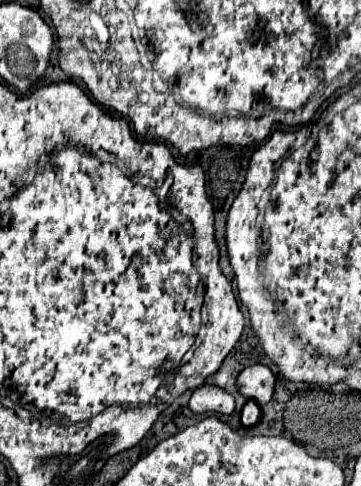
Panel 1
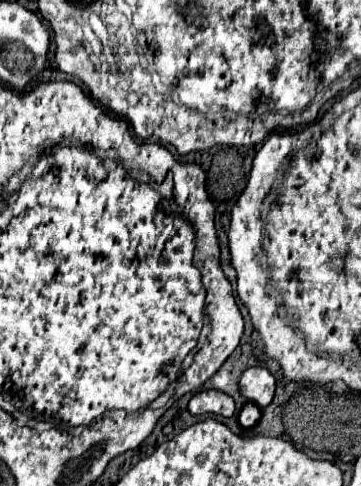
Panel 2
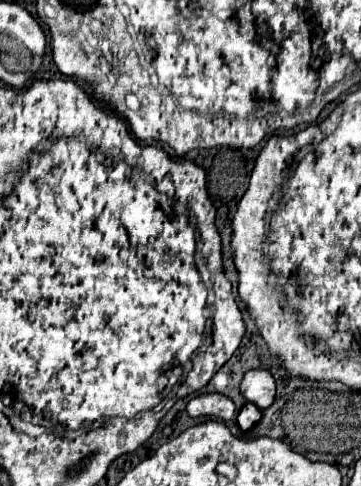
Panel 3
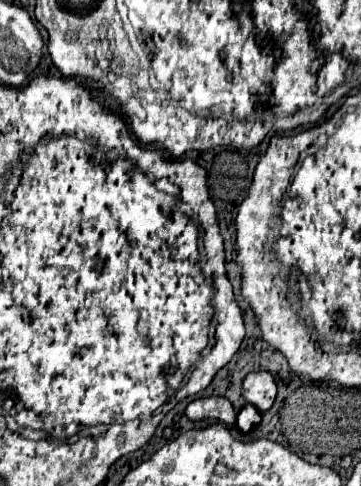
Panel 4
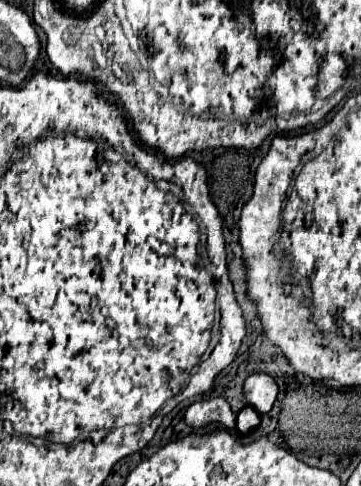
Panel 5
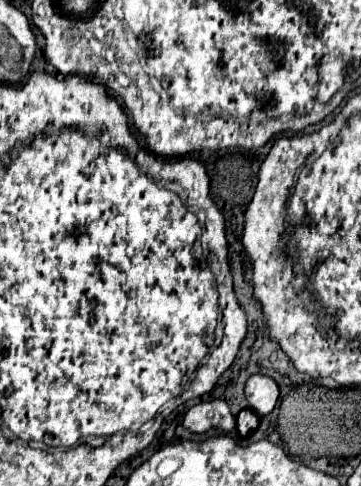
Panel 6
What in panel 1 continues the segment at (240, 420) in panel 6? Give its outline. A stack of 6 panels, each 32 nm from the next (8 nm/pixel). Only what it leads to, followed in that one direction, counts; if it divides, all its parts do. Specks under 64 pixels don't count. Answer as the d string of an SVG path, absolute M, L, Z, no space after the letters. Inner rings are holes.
M248 400L244 404L244 410L242 410L242 424L244 426L254 426L254 424L260 422L260 418L262 418L260 406L254 400Z

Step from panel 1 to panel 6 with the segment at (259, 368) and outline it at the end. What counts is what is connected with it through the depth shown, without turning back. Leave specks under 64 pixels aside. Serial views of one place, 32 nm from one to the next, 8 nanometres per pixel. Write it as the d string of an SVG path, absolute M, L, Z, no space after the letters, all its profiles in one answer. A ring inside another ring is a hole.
M264 374L250 376L244 392L246 392L246 400L248 400L250 408L254 412L258 412L260 416L272 412L276 400L278 400L278 394L280 394L278 384L270 376L264 376Z

